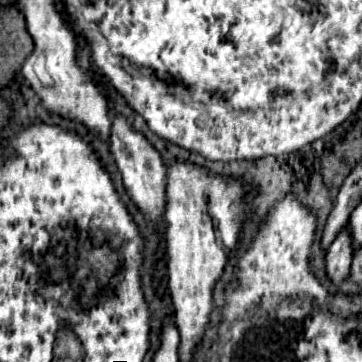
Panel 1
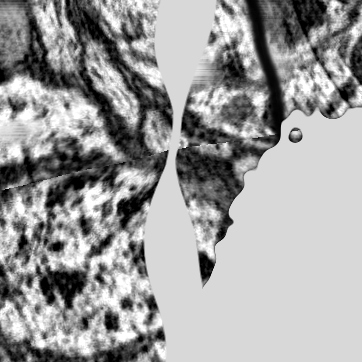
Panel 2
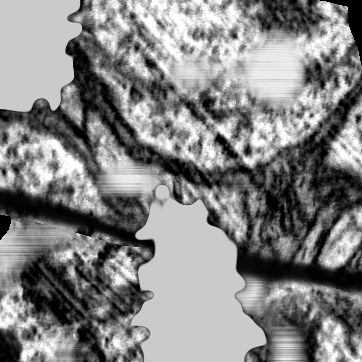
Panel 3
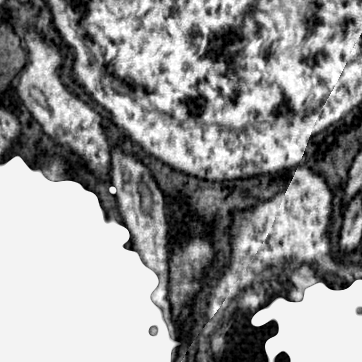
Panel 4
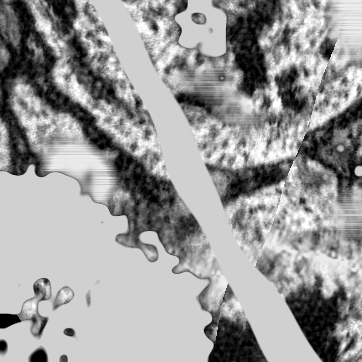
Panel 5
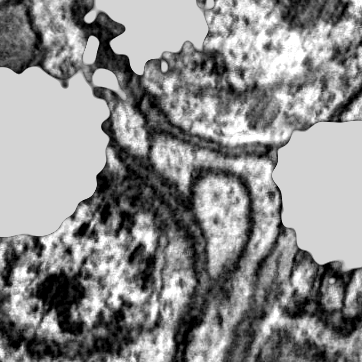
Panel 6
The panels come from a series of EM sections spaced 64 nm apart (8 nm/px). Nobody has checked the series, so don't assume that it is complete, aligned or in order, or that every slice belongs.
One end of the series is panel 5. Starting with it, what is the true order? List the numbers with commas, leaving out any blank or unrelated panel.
5, 4, 1, 3, 6, 2

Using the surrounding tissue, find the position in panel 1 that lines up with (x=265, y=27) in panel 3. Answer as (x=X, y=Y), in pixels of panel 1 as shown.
(x=284, y=16)

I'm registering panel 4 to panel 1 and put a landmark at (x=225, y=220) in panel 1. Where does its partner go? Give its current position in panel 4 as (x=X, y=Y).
(x=219, y=233)

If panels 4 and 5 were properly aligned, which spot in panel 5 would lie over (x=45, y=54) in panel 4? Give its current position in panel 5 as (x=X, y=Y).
(x=31, y=56)

